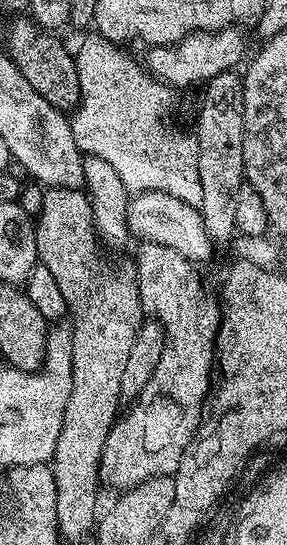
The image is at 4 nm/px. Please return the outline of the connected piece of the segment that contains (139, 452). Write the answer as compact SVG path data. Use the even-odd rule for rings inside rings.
M141 242L137 247L135 269L141 308L146 315L152 316L164 326L166 342L162 359L156 364L146 387L130 403L131 410L124 411L108 432L101 454L100 481L104 485L106 482L114 486L117 492L128 492L152 478L170 477L177 473L185 450L197 433L197 427L201 425L202 406L213 386L217 327L221 324L218 303L209 302L205 286L197 275L198 267L194 263L179 255L174 248L163 247L162 244Z

